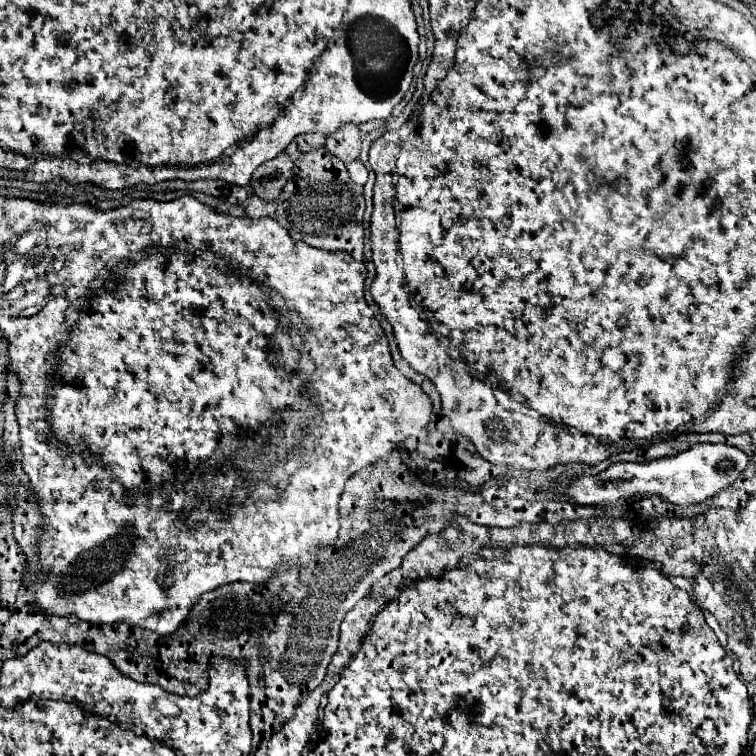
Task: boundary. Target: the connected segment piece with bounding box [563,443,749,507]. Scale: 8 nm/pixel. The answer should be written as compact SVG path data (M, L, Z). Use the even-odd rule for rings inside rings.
M693 445L687 451L681 451L671 457L661 457L643 463L613 463L603 473L591 477L577 477L563 485L563 493L571 497L571 501L579 501L579 505L595 505L595 507L609 507L617 499L627 499L635 495L659 495L667 497L669 503L675 505L693 505L705 503L721 489L727 489L747 467L749 457L731 447L731 445Z

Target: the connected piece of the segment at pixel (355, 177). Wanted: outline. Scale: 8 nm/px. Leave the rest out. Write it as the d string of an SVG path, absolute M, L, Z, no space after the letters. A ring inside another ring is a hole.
M359 159L357 161L351 161L347 165L347 169L349 169L349 177L351 177L353 183L365 185L365 181L367 181L367 169L365 169L365 165Z

